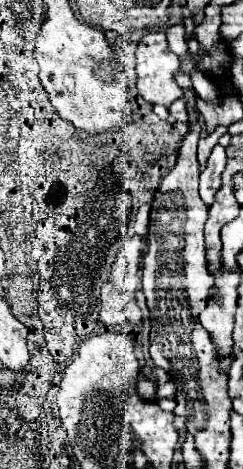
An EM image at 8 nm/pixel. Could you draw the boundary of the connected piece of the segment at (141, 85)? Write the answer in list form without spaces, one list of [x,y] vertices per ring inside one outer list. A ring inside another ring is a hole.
[[[163,31],[143,35],[137,49],[137,89],[147,103],[169,107],[183,97],[181,87],[175,83],[179,57],[167,49]]]

